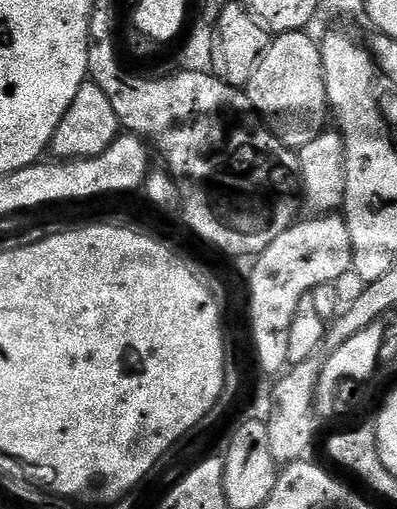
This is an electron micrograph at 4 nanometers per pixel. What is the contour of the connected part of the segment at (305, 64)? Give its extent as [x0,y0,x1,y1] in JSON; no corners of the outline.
[244,30,328,150]

